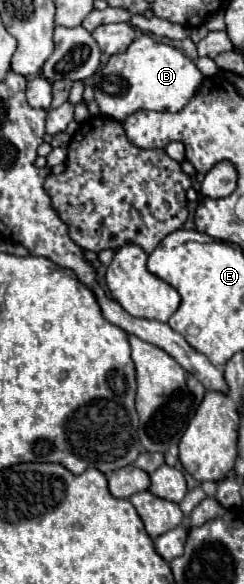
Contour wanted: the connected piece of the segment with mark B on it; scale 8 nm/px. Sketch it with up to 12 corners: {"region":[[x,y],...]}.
{"region":[[141,34],[95,72],[95,102],[123,122],[183,110],[205,76]]}

